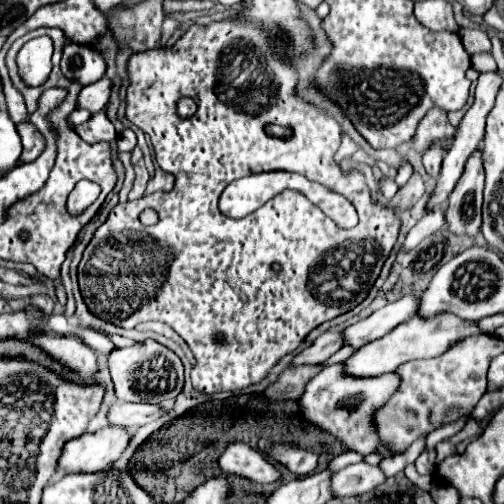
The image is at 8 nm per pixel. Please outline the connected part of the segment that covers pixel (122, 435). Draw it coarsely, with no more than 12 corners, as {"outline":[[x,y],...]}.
{"outline":[[108,426],[64,446],[58,470],[102,472],[132,434]]}

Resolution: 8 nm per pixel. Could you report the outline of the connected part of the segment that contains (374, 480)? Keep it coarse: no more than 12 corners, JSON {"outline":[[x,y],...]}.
{"outline":[[360,462],[332,478],[338,498],[374,490],[386,474]]}

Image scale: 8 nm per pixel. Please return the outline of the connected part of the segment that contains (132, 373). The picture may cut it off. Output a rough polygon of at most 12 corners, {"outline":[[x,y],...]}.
{"outline":[[158,342],[108,358],[116,396],[164,404],[182,390],[180,358]]}

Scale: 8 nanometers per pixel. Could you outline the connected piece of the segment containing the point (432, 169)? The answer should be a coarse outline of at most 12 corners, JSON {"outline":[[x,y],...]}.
{"outline":[[436,146],[422,156],[424,168],[430,176],[440,174],[446,150]]}

